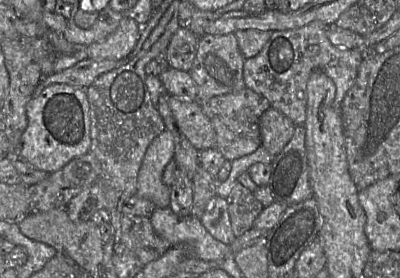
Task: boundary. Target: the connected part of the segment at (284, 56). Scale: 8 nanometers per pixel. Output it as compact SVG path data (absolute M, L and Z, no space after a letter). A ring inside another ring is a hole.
M311 22L297 29L274 31L262 50L244 62L245 86L265 97L271 107L291 119L296 126L303 126L306 120L307 82L314 70L323 71L333 80L336 86L334 106L340 109L364 60L359 49L334 46L328 38L327 27L323 22Z

